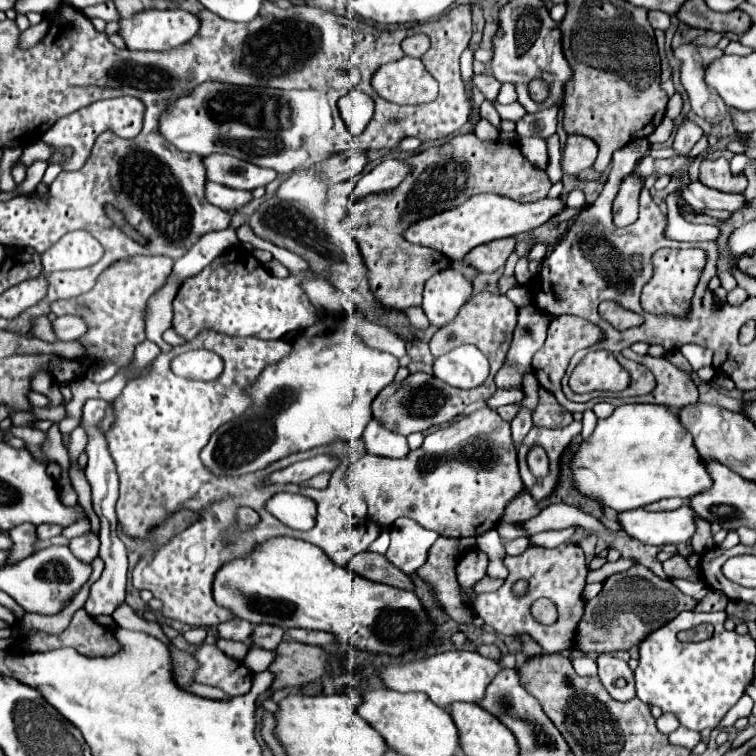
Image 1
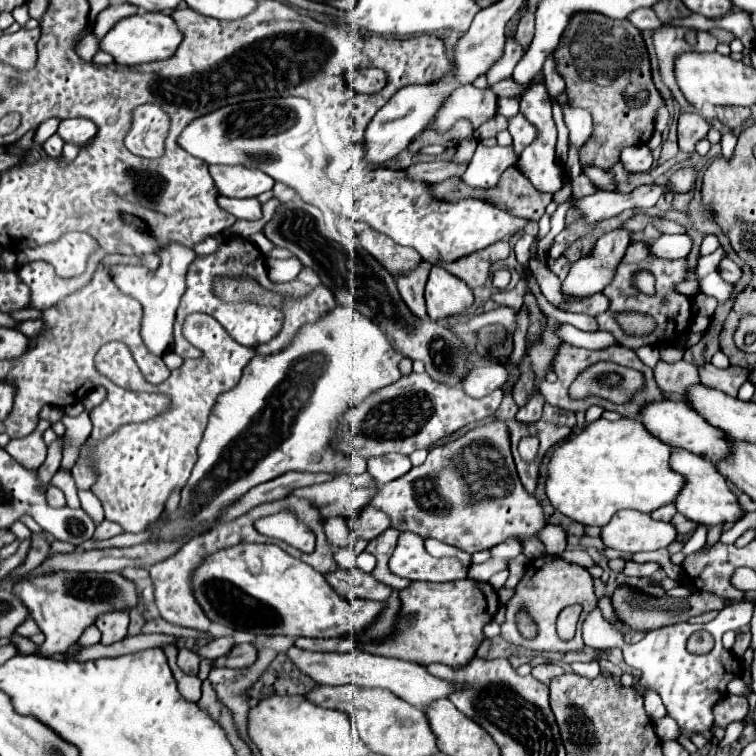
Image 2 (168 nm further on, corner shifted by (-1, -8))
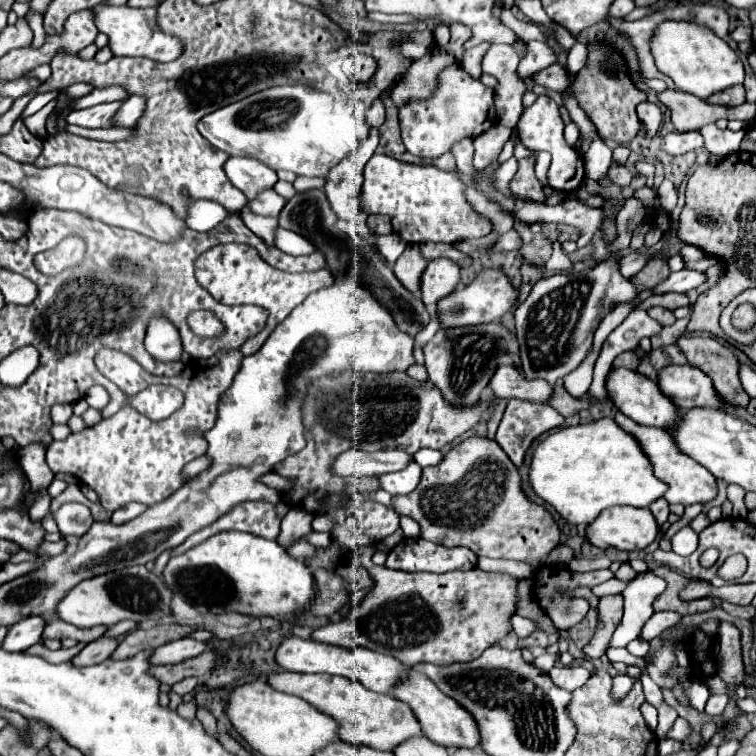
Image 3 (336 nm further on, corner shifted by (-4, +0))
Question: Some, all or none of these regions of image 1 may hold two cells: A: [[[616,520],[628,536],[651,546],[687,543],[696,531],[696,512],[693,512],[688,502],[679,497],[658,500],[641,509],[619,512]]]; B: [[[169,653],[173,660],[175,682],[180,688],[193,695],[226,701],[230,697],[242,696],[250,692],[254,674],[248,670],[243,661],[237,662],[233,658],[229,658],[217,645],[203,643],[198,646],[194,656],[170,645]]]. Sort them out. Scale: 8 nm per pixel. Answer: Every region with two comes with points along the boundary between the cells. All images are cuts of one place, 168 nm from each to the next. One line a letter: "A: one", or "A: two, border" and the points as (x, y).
A: two, border (685, 502), (676, 509), (649, 510), (643, 508)
B: two, border (194, 656), (197, 667), (194, 670), (193, 677), (200, 683), (219, 687), (229, 697)

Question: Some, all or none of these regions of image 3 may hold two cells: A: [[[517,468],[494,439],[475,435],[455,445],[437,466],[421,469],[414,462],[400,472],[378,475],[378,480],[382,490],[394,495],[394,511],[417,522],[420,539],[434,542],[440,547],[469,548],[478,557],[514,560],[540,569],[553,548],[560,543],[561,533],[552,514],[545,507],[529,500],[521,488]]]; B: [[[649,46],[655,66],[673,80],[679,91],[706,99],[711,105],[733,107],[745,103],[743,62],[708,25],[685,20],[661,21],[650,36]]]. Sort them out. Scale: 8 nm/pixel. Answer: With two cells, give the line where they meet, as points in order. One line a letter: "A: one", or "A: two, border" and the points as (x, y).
A: two, border (422, 469), (419, 483), (410, 492), (394, 496)
B: two, border (742, 85), (734, 84), (715, 91), (705, 98)

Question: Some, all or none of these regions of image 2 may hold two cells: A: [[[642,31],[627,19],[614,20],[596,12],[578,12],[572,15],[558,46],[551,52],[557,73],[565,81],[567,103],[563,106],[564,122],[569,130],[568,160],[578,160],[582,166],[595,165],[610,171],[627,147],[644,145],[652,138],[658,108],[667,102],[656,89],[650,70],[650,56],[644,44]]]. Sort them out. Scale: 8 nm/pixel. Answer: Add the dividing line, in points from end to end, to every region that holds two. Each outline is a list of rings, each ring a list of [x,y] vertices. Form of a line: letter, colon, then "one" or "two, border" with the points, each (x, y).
A: two, border (567, 103), (585, 109), (592, 123), (590, 135), (578, 149), (578, 153)

